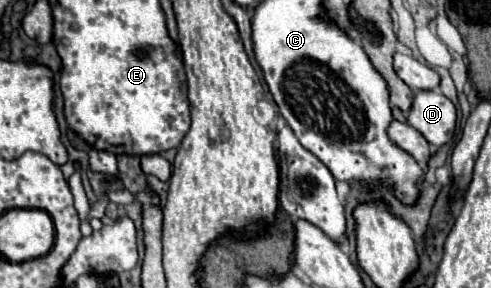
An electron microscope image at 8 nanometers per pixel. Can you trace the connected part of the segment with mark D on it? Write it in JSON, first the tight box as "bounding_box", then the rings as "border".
{"bounding_box":[406,90,456,146],"border":[[[420,90],[414,92],[406,122],[432,146],[442,146],[454,134],[456,108],[440,90]]]}

